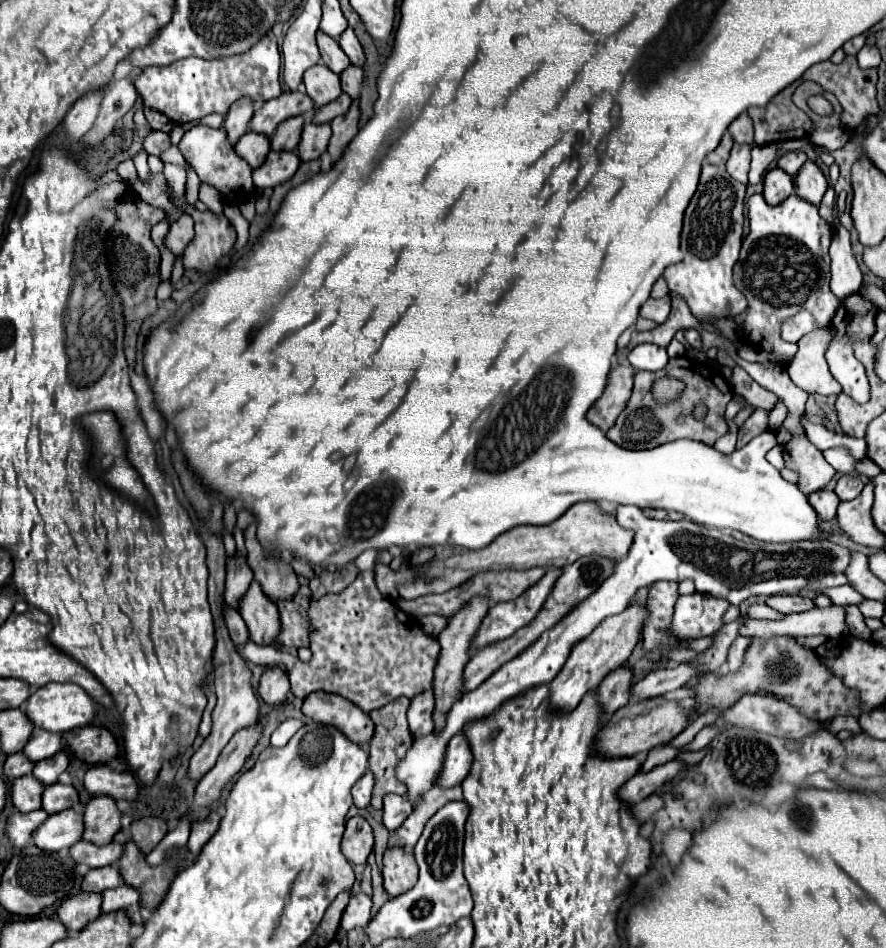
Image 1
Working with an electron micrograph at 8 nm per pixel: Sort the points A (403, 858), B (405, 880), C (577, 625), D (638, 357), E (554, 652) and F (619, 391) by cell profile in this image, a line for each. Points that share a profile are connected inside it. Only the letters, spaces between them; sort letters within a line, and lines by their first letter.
A B
C E
D
F

